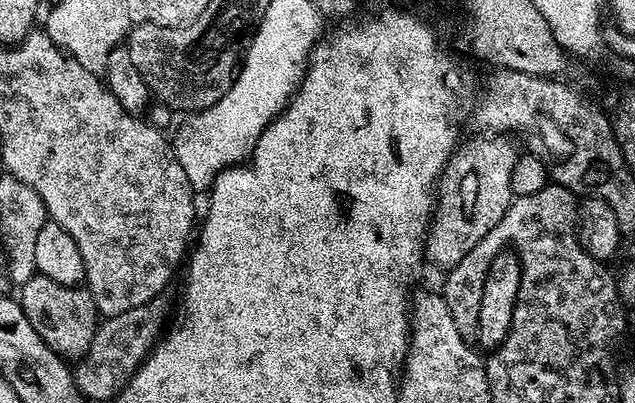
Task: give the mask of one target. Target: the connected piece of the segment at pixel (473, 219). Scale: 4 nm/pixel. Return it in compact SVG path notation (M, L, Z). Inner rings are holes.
M480 133L475 137L477 139L468 139L465 143L463 140L448 158L440 175L438 190L434 195L432 222L428 224L424 253L429 264L437 263L441 269L458 265L458 261L462 261L462 257L466 257L466 253L470 253L470 249L478 245L478 241L482 241L482 237L485 237L490 229L494 229L494 225L498 225L498 221L502 221L506 209L514 198L510 173L514 173L518 148L511 143L513 140L504 133Z

